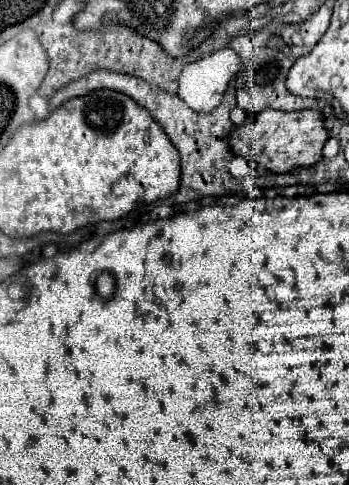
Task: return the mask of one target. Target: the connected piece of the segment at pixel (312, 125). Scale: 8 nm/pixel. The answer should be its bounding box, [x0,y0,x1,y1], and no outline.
[231,108,329,172]

